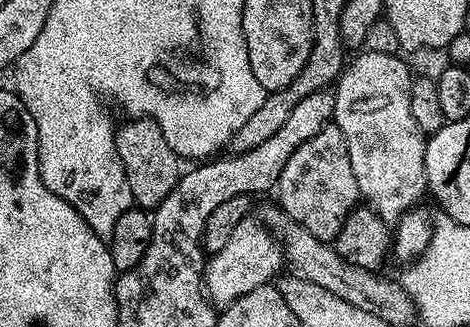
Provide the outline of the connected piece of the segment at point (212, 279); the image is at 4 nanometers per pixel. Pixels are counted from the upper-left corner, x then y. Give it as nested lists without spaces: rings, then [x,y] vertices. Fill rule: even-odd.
[[[250,216],[240,222],[231,240],[227,240],[227,248],[212,255],[205,263],[203,289],[214,307],[230,306],[235,300],[239,300],[239,296],[247,296],[247,292],[255,288],[270,285],[282,273],[280,272],[281,266],[283,267],[282,243],[268,225],[260,221],[257,223],[255,218]]]

